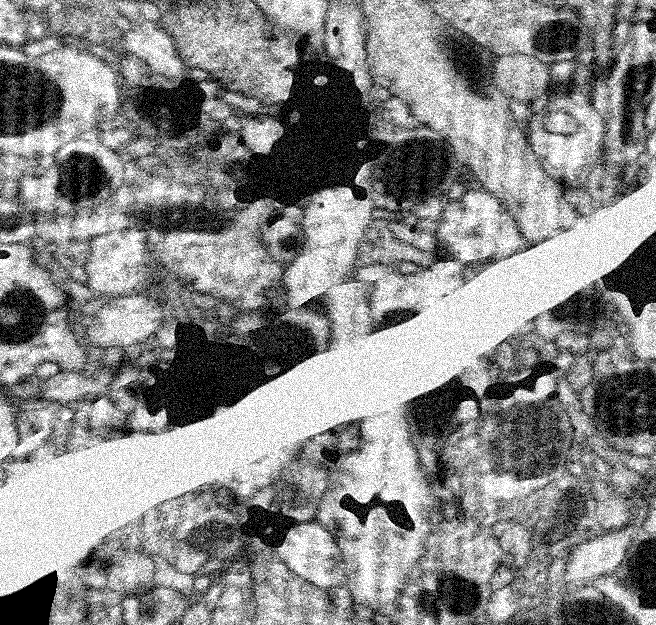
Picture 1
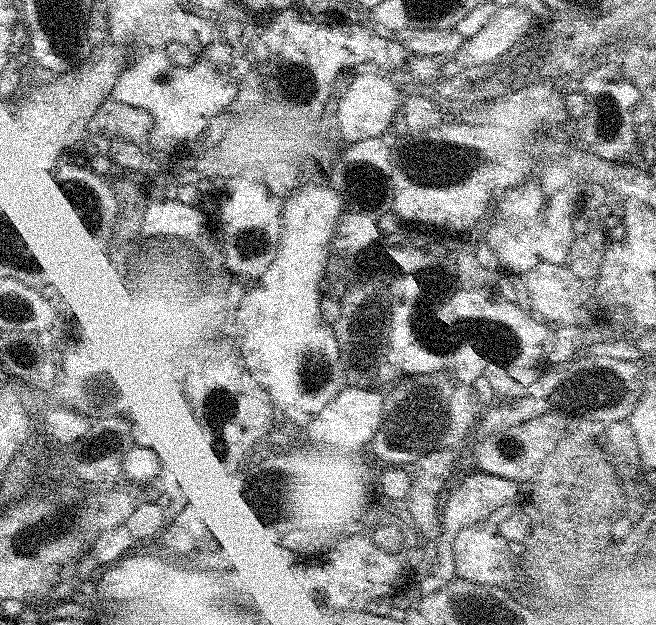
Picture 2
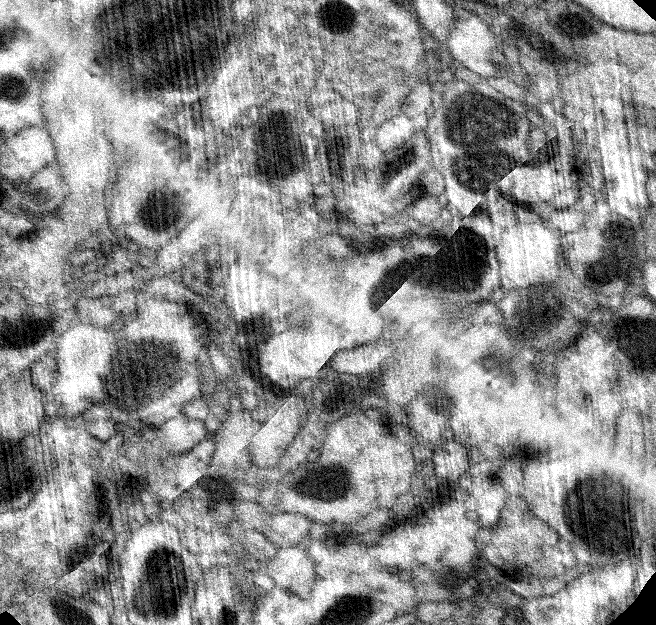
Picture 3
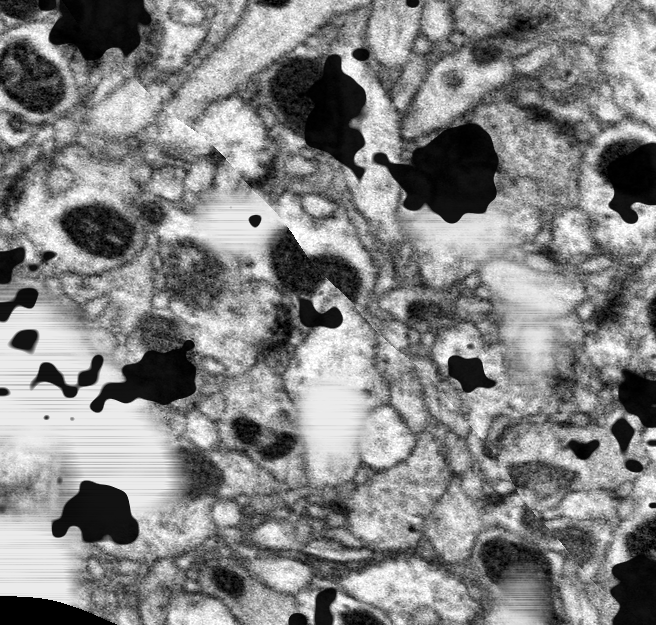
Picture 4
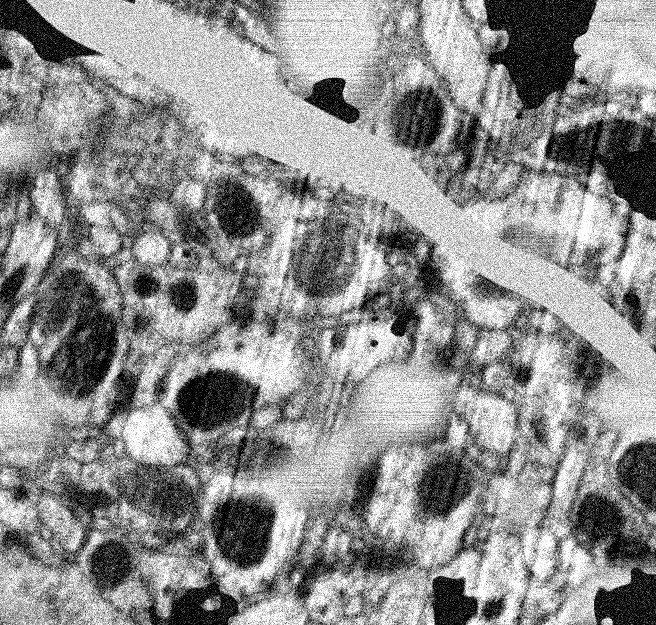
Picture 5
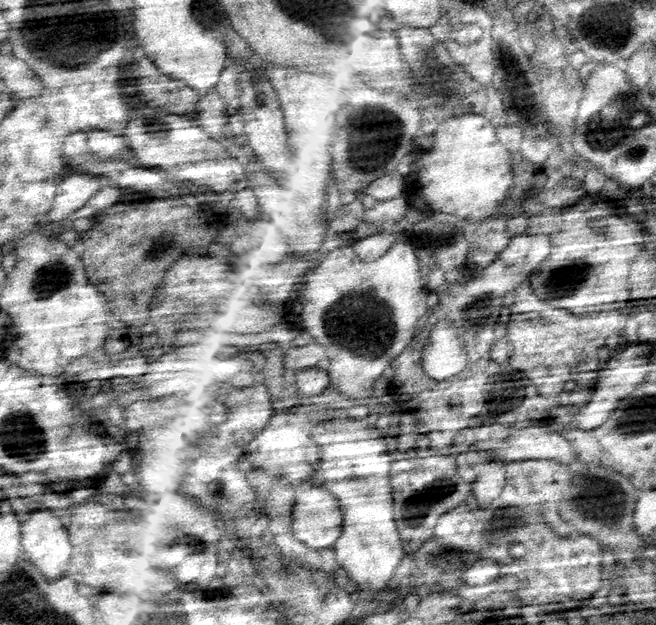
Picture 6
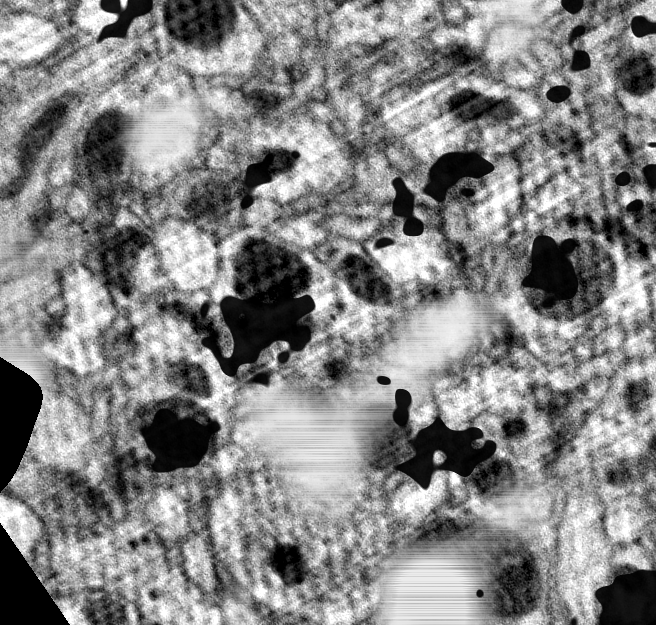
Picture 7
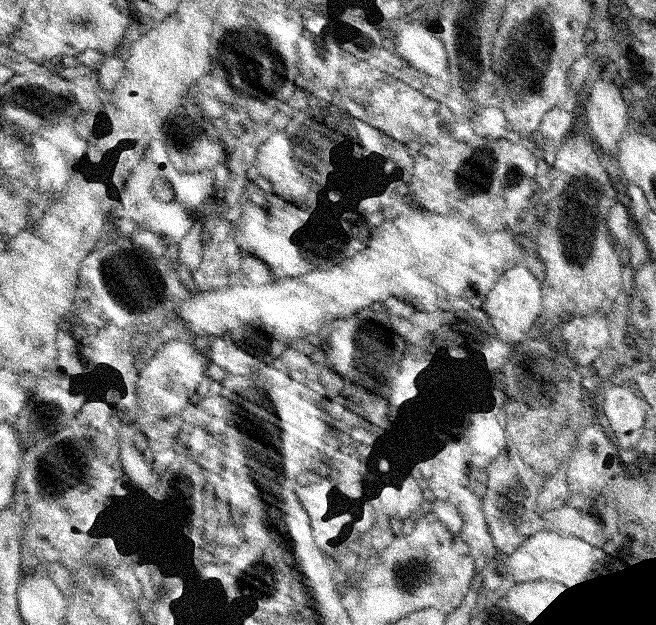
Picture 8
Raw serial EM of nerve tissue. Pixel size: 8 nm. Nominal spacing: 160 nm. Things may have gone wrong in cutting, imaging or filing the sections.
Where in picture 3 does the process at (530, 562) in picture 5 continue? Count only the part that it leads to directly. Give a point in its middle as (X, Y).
(291, 567)

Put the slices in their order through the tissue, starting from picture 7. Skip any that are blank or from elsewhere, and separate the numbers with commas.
7, 3, 5, 2, 8, 1, 4, 6

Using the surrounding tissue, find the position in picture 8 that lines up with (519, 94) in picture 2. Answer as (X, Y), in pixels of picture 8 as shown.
(199, 508)

